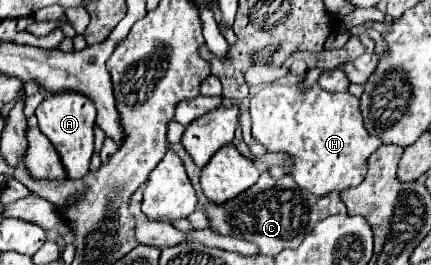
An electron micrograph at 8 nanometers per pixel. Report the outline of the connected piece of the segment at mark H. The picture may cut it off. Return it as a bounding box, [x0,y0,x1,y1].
[251,83,383,195]

